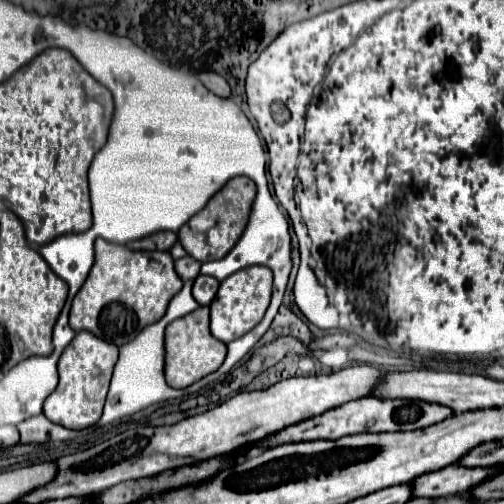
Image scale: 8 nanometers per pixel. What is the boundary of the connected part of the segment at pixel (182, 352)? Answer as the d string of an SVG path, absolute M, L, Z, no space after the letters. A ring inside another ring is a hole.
M199 306L195 312L171 322L165 330L165 350L165 376L171 388L187 388L215 372L225 360L227 346L209 332L209 306Z

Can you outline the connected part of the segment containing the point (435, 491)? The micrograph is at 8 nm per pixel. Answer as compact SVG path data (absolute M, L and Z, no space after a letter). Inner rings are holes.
M451 464L449 468L429 472L413 480L413 498L437 498L449 494L467 494L469 488L481 484L481 480L489 480L497 476L501 468L461 468L459 464Z

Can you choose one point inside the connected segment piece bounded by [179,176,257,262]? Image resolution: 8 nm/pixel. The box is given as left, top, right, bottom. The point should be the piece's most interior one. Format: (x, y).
(210, 234)

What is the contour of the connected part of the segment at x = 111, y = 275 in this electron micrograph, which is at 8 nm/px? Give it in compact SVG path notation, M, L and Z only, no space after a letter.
M95 240L95 264L89 278L73 298L69 326L79 332L87 330L101 340L123 346L131 342L141 328L157 322L167 312L171 298L183 288L169 252L133 252L127 246Z

